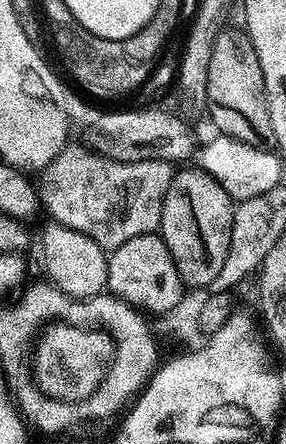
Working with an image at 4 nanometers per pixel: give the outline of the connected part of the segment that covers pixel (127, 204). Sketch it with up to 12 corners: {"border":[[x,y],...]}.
{"border":[[66,145],[40,177],[48,217],[106,252],[158,233],[175,173]]}

